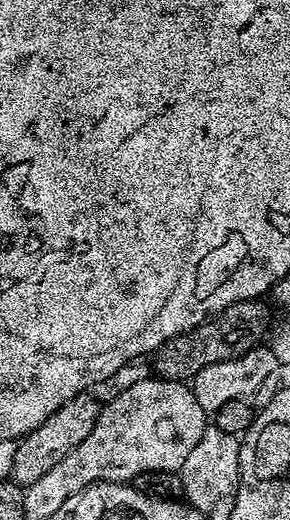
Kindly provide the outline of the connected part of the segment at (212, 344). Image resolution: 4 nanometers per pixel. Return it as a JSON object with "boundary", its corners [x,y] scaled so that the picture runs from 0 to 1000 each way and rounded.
{"boundary":[[[910,575],[828,577],[797,588],[783,588],[745,608],[724,608],[686,627],[659,637],[617,642],[562,665],[548,665],[521,685],[521,708],[559,731],[662,733],[700,704],[741,704],[741,696],[783,696],[797,688],[824,688],[890,667],[900,654],[931,637],[928,592],[931,587]]]}

